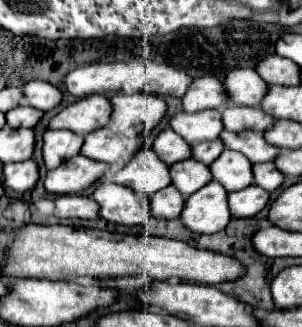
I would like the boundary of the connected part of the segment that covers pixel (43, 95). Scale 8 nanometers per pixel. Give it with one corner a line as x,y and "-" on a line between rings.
34,80
24,86
24,104
32,106
32,108
48,112
48,110
56,108
60,102
62,102
62,92
48,82

